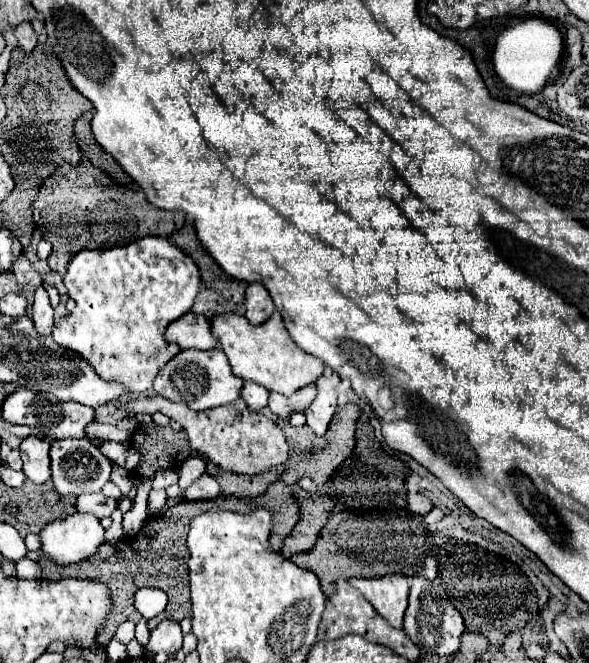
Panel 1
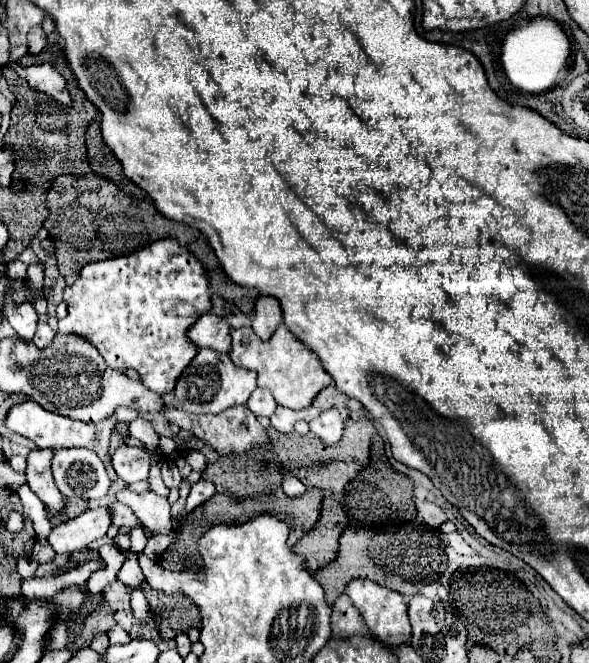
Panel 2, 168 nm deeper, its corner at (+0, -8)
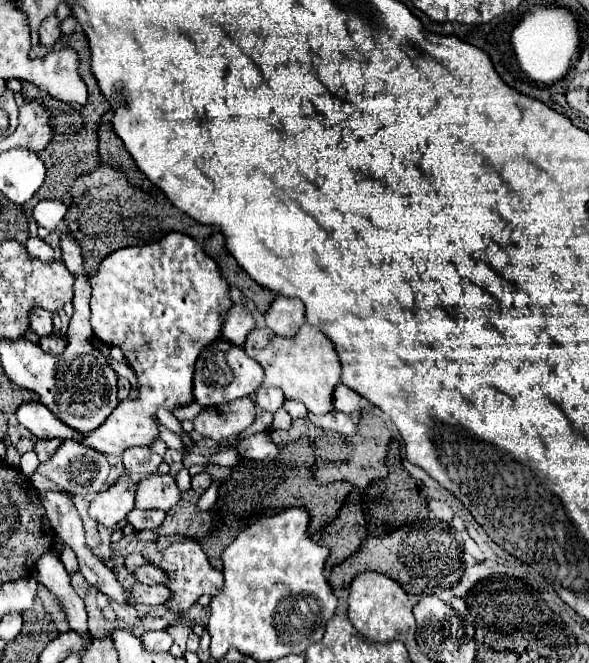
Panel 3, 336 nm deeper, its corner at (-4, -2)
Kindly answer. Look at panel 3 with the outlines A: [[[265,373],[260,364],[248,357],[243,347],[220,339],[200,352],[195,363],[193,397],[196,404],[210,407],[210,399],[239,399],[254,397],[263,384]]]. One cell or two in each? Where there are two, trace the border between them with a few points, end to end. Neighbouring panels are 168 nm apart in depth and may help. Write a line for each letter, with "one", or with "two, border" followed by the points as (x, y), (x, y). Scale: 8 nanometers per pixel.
A: one

